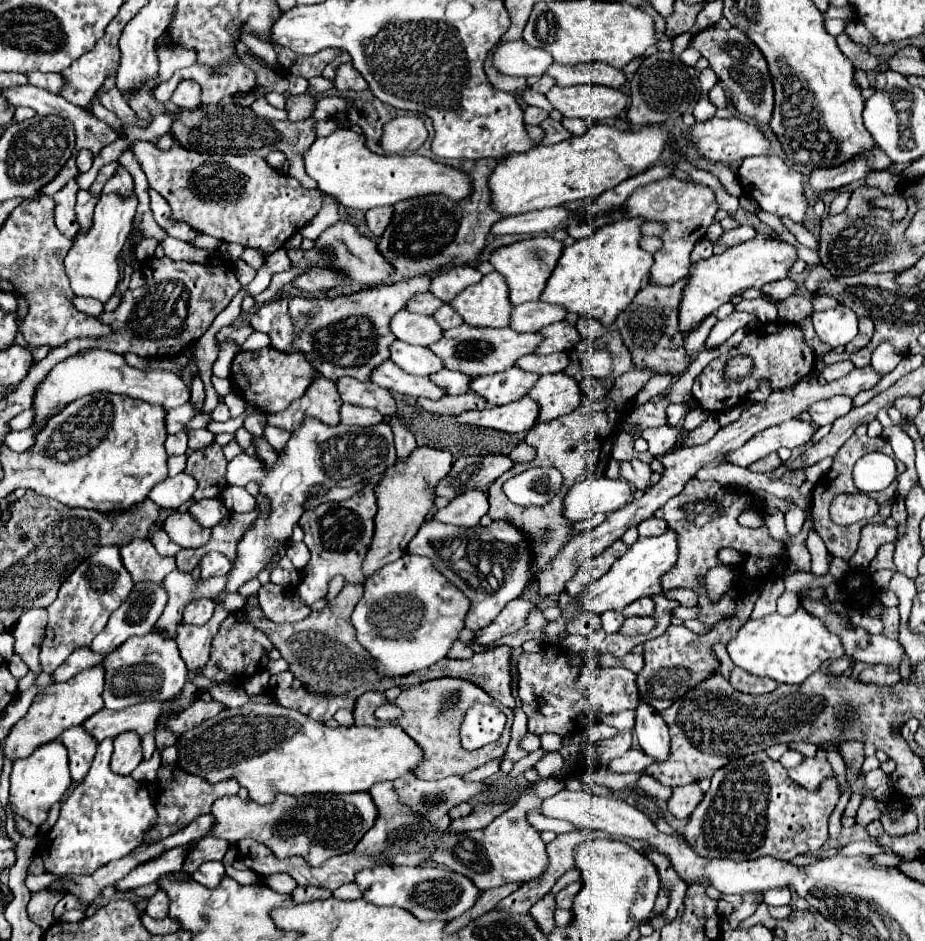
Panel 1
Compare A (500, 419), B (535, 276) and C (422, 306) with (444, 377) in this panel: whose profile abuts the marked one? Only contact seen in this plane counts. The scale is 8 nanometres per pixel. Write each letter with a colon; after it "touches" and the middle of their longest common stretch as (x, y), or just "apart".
A: apart
B: apart
C: apart

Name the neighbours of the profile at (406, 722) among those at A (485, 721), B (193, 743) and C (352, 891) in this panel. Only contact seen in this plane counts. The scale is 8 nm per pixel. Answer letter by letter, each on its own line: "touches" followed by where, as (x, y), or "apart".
A: touches (490, 742)
B: touches (413, 740)
C: apart

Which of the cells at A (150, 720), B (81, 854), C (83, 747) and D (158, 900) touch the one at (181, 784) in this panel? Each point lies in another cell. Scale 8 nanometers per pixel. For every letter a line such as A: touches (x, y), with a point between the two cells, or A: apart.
A: apart
B: touches (155, 823)
C: apart
D: apart

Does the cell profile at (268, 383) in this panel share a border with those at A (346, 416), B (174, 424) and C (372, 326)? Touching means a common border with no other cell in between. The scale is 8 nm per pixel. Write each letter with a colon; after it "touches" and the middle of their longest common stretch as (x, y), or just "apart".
A: apart
B: apart
C: touches (299, 352)

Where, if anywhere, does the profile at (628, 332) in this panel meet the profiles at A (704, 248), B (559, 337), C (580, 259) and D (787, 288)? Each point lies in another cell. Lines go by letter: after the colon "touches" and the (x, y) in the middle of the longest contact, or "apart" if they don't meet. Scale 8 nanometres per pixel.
A: apart
B: apart
C: touches (628, 304)
D: apart

